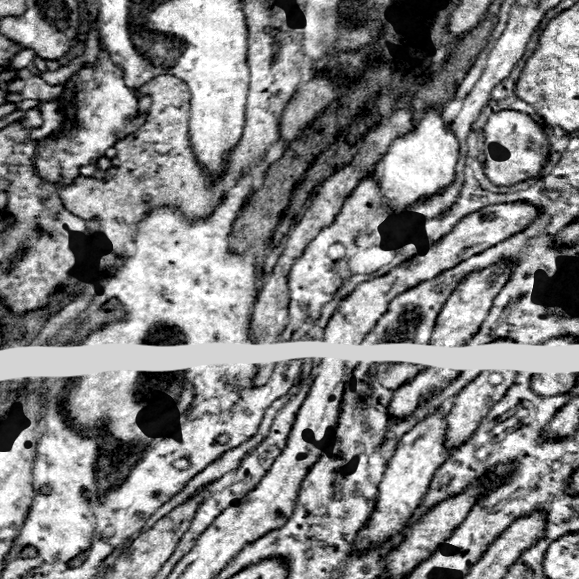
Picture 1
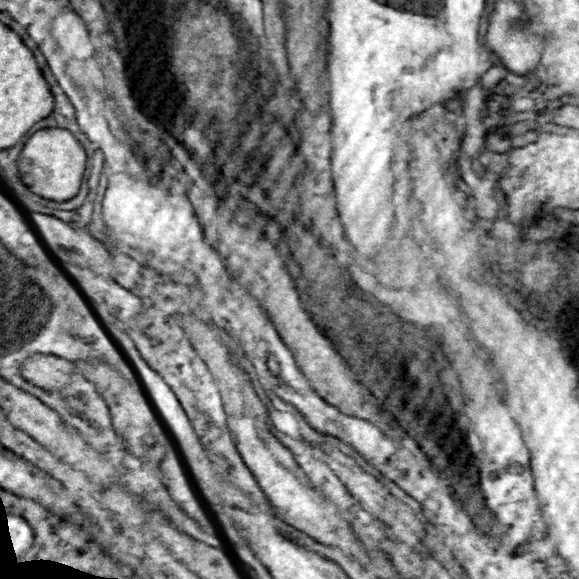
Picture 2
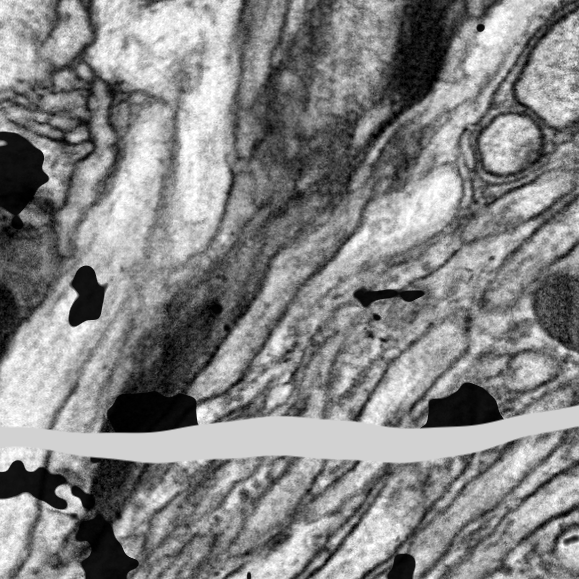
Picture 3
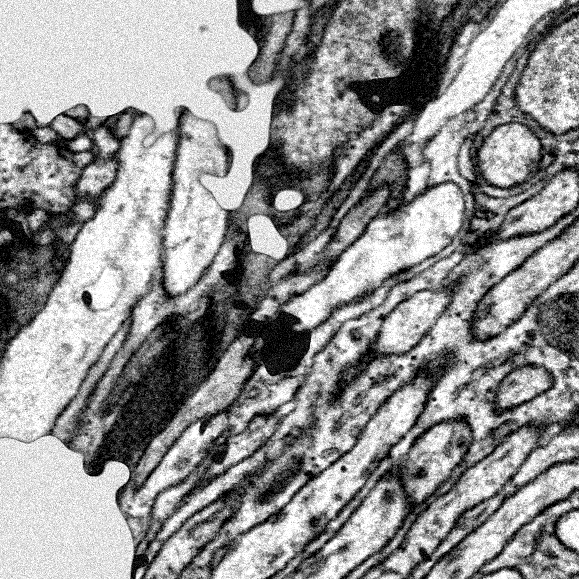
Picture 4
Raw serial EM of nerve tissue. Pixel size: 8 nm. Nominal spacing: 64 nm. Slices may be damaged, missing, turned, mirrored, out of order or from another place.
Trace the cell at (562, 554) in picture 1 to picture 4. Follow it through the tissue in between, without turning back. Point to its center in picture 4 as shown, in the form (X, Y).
(578, 531)

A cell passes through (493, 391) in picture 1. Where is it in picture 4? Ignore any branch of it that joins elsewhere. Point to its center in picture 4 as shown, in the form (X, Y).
(441, 449)

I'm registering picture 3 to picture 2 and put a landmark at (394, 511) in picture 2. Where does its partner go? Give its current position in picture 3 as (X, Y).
(176, 524)

